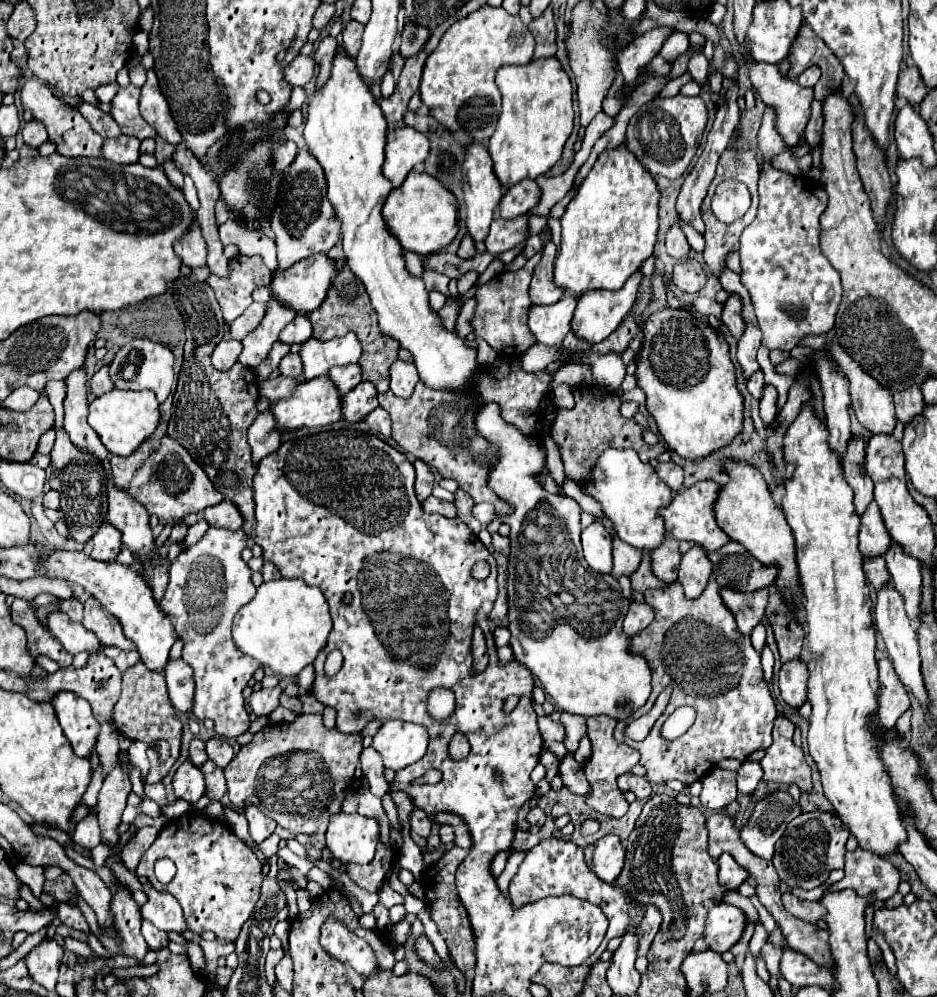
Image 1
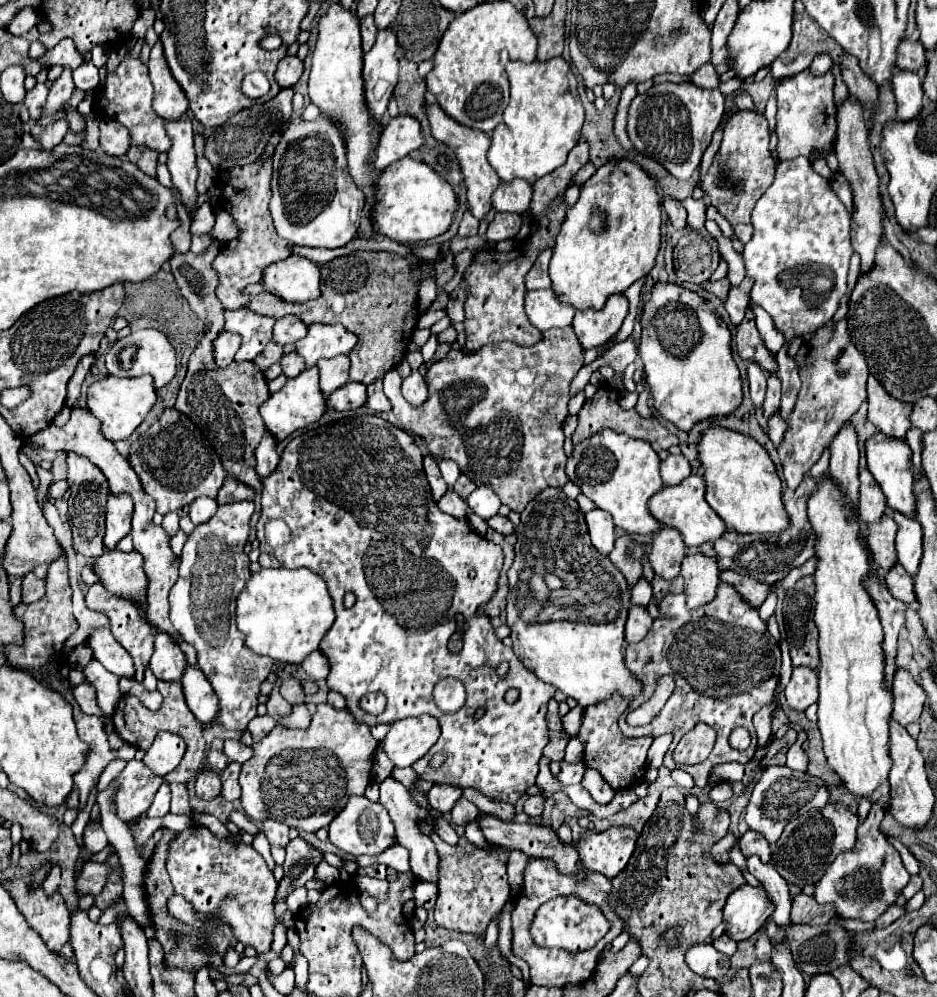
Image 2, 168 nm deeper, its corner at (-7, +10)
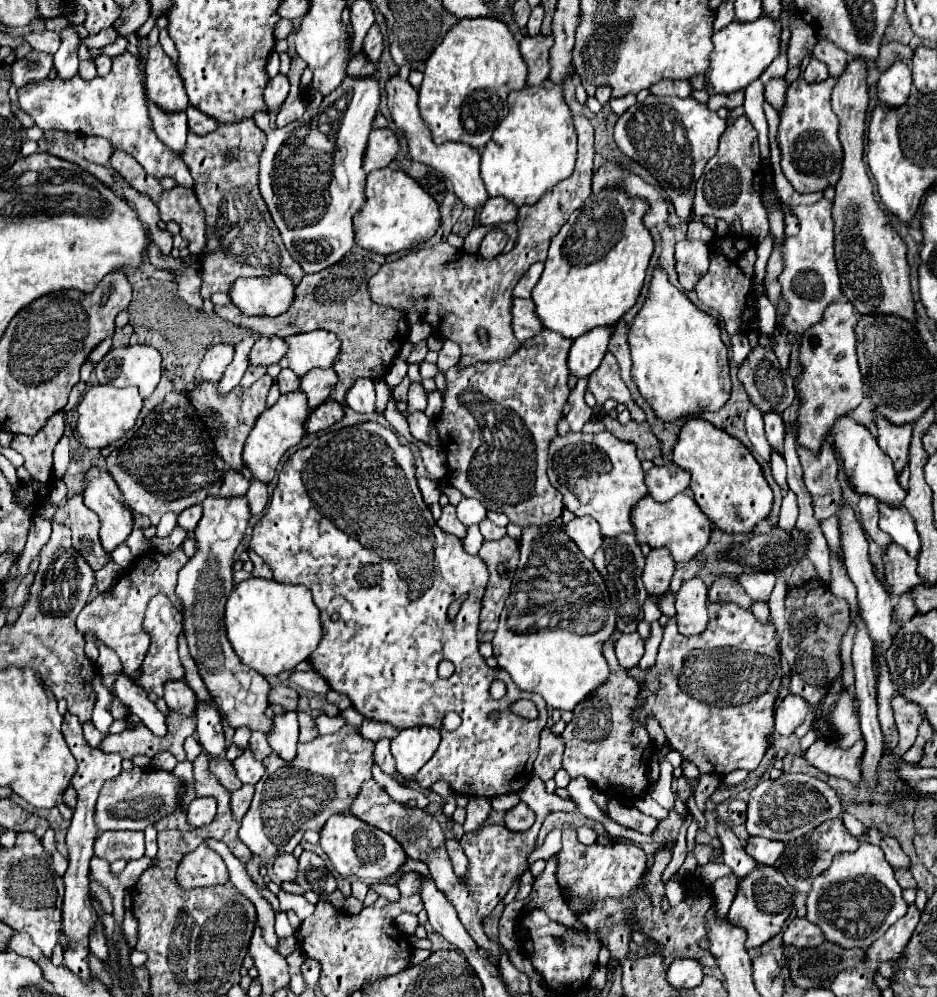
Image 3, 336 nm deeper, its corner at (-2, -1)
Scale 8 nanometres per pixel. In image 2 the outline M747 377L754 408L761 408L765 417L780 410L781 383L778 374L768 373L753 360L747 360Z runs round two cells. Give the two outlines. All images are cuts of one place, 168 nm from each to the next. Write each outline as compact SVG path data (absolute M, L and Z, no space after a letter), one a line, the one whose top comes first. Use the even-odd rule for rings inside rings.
M747 360L747 377L750 386L750 396L753 400L754 408L761 408L766 392L766 374L760 365L753 360Z
M766 374L766 383L767 386L765 398L762 403L762 410L765 417L768 418L777 412L777 410L780 410L781 383L778 374Z

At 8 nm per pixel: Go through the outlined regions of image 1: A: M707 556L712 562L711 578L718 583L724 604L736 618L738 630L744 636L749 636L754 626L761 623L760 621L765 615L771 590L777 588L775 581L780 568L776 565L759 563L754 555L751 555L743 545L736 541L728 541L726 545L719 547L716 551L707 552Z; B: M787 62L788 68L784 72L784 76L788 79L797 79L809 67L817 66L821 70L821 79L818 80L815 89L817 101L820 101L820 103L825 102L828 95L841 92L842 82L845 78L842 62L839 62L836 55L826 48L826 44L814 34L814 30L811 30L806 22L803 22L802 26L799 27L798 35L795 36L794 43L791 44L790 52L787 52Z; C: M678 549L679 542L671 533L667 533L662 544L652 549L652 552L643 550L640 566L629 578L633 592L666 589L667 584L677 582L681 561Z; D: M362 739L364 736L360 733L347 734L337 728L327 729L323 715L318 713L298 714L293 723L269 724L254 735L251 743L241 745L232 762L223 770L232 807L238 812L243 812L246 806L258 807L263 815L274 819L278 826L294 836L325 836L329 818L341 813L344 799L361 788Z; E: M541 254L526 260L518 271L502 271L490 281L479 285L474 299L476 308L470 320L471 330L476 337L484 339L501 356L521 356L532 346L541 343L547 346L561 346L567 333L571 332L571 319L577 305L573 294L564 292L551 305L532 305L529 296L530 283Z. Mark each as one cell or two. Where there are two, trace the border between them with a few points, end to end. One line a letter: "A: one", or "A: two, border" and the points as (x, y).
A: two, border (774, 584), (772, 583), (753, 591), (733, 590), (726, 586), (719, 588)
B: one
C: two, border (650, 552), (650, 570), (666, 584)
D: one
E: two, border (532, 305), (527, 310), (526, 325), (537, 341)

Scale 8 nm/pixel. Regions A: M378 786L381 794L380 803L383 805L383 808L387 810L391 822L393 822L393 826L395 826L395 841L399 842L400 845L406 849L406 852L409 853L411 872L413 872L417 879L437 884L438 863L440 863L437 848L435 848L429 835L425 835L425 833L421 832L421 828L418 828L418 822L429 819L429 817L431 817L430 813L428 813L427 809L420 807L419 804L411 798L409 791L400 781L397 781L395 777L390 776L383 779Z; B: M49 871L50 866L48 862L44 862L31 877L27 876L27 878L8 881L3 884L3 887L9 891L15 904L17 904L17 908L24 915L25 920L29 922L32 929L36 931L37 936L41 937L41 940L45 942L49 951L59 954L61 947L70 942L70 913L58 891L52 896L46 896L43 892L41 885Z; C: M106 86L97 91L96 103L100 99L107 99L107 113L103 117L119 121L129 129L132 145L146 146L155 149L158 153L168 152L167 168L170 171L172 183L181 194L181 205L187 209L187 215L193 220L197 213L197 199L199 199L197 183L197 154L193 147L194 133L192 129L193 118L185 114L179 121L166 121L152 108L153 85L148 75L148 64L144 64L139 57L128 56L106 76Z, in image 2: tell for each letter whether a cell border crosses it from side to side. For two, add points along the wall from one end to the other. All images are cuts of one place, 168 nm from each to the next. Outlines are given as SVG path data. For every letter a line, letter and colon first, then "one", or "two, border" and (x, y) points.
A: one
B: one
C: two, border (165, 120), (164, 128), (170, 138), (168, 151)

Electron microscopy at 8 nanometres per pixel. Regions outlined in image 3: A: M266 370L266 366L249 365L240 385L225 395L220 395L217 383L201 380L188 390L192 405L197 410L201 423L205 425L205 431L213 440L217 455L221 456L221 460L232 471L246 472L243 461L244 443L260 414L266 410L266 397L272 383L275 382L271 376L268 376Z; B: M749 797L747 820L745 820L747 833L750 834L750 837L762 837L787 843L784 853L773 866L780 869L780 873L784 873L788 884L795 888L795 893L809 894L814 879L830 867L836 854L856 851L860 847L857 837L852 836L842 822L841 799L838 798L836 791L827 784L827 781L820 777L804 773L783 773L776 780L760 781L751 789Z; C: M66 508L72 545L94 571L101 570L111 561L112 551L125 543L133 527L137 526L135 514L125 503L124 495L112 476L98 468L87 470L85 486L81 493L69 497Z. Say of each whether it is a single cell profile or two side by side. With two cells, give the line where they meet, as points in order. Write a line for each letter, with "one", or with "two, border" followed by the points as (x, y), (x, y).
A: two, border (266, 374), (249, 386), (239, 386)
B: two, border (840, 817), (826, 819), (813, 830), (786, 842)
C: two, border (81, 493), (83, 502), (97, 517), (101, 545), (110, 553)

